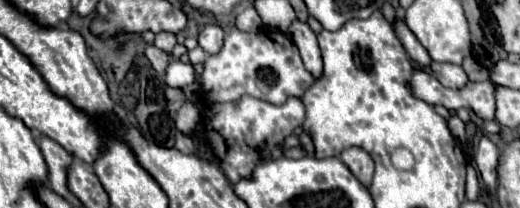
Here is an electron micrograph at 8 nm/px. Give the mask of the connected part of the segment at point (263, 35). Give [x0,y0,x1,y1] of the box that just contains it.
[164,27,314,105]

